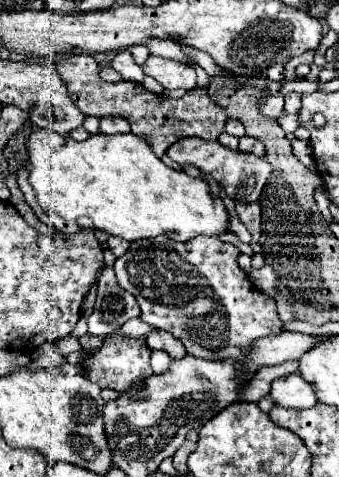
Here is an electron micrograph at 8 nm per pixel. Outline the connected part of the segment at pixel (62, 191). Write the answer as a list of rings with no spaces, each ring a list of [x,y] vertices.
[[[33,129],[27,139],[29,149],[29,183],[33,185],[37,197],[45,203],[51,213],[63,219],[89,217],[95,229],[109,235],[123,237],[125,241],[151,239],[157,235],[167,235],[175,241],[191,241],[197,235],[223,235],[229,231],[229,213],[223,199],[213,197],[209,185],[203,179],[189,177],[169,169],[159,157],[155,157],[149,143],[133,133],[127,135],[101,135],[95,133],[87,141],[73,141],[69,137],[57,135],[49,129]]]

